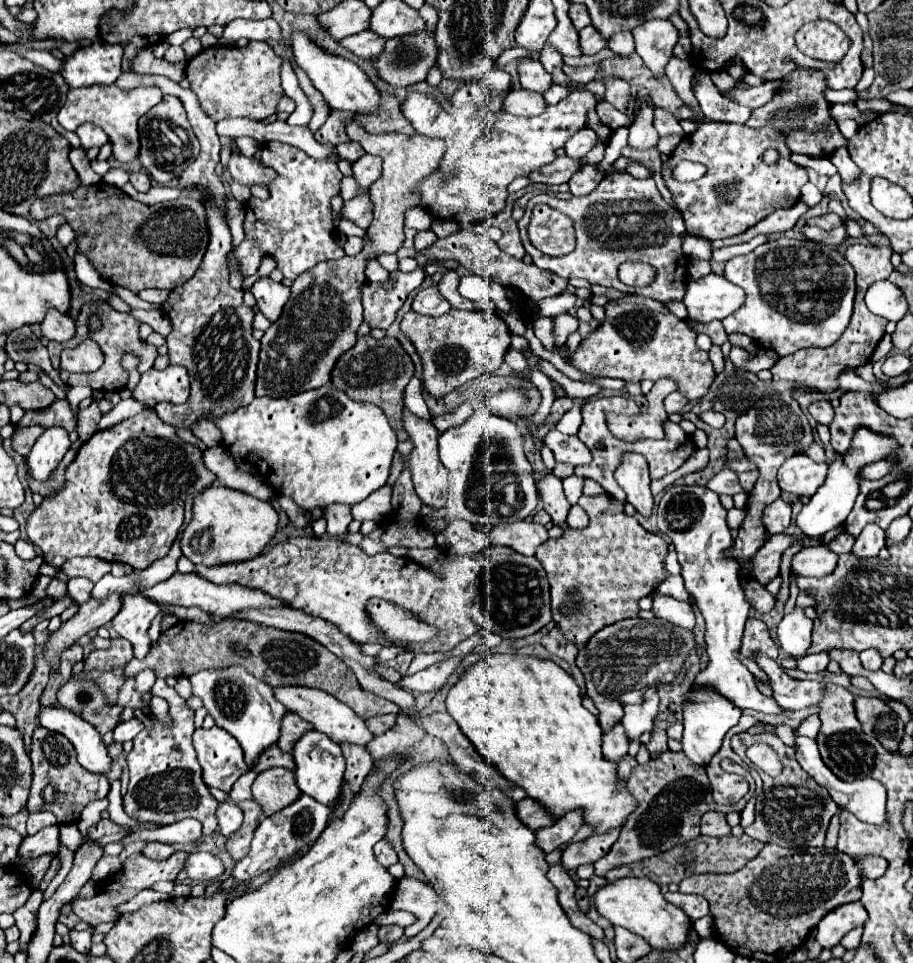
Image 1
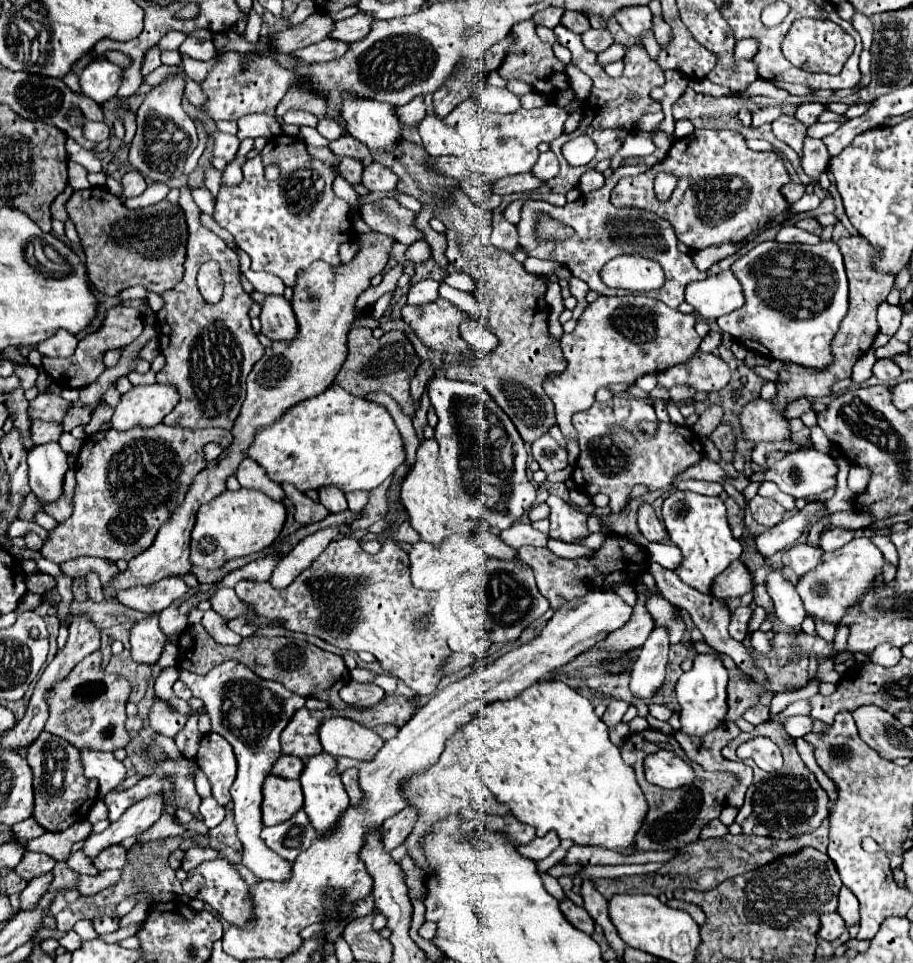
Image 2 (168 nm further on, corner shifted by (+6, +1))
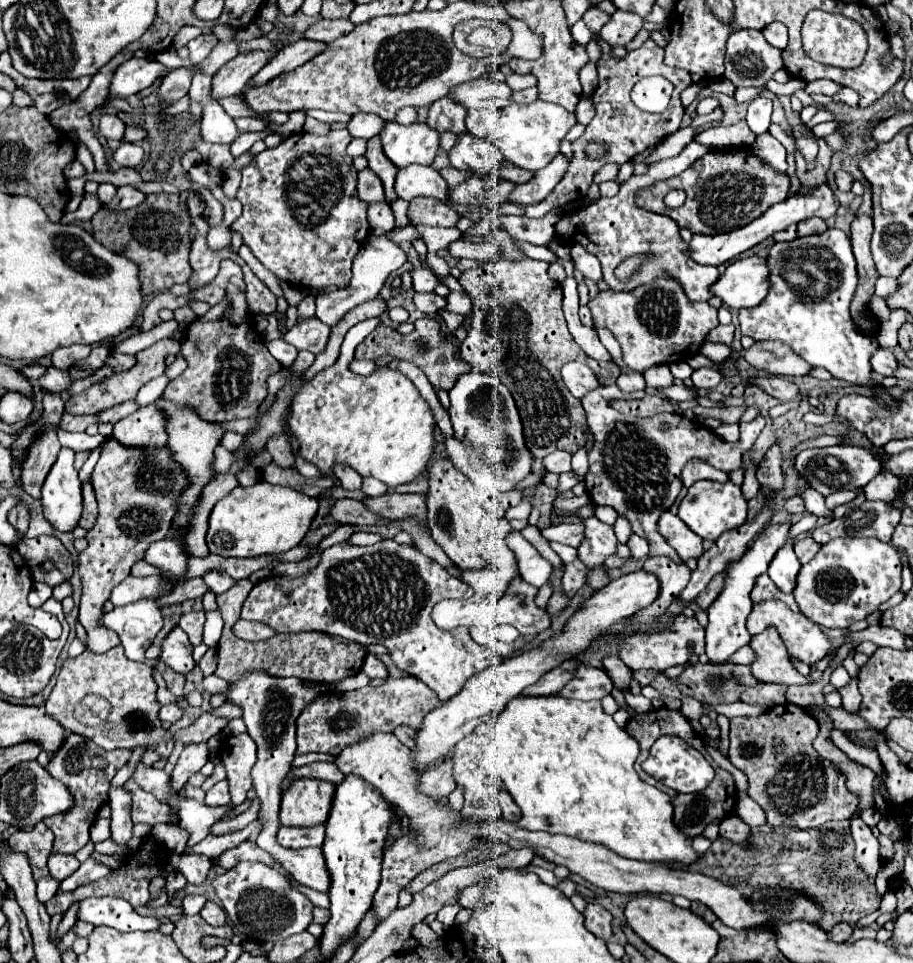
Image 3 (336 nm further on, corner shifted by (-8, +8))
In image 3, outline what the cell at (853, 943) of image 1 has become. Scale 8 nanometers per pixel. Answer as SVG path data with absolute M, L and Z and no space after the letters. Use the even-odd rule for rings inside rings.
M852 817L852 837L856 841L854 861L862 871L866 871L872 877L876 877L880 869L880 855L878 855L878 839L872 835L872 829L858 817Z

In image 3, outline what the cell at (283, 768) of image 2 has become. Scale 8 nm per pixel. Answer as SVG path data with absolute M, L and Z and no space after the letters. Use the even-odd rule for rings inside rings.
M312 763L300 769L292 769L296 777L312 777L312 779L324 779L324 781L344 781L344 775L334 763Z

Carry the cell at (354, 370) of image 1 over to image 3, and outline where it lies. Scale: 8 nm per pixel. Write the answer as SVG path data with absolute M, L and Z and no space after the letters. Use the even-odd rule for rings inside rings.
M424 317L424 319L418 319L416 321L416 329L410 333L410 335L400 335L396 329L392 327L386 327L386 325L380 325L376 327L354 351L354 357L356 359L378 359L382 355L394 355L396 359L406 359L406 361L412 361L416 363L424 373L426 377L430 379L430 383L434 387L440 387L440 389L452 389L452 385L456 383L456 377L460 373L468 373L470 371L470 365L468 361L456 357L456 353L460 351L460 341L456 337L446 337L442 335L440 331L440 323L436 319L430 319L430 317Z

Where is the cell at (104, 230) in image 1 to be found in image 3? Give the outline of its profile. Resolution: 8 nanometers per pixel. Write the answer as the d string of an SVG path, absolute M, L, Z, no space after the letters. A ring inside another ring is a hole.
M152 193L146 195L142 205L138 205L136 209L128 209L124 213L114 213L102 207L92 217L92 227L94 237L104 247L138 263L142 293L146 297L154 297L176 283L186 283L188 277L192 275L192 267L188 263L190 215L188 211L180 209L178 195Z

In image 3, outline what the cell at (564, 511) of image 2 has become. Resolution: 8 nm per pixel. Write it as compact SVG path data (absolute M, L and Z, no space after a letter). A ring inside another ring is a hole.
M588 517L582 521L586 527L586 539L578 547L578 559L588 567L602 567L604 561L616 553L616 535L614 529L596 517Z

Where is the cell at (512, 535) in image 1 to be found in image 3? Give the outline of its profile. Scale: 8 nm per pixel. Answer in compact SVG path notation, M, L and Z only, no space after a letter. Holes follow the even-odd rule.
M560 523L560 525L552 525L548 529L542 529L542 535L546 539L570 545L570 547L578 547L580 541L584 541L584 525L582 523Z

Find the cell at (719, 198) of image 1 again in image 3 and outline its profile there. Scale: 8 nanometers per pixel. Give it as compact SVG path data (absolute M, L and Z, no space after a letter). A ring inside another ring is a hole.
M742 147L708 151L694 165L690 165L678 177L658 183L652 189L644 189L638 193L636 203L646 211L654 211L658 215L668 215L678 223L678 227L686 227L692 233L716 235L740 229L754 219L758 219L768 207L786 199L790 189L788 175L776 173L772 167L764 165L752 151ZM670 189L682 189L686 193L686 201L682 207L670 209L664 203L664 197Z

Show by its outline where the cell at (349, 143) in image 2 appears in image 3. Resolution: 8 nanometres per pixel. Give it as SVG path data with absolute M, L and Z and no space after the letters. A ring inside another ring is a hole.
M378 137L368 139L368 151L366 151L366 159L368 159L368 167L382 179L384 191L386 191L386 203L396 201L396 191L394 191L394 181L396 181L396 167L394 163L384 155L382 151L382 143Z

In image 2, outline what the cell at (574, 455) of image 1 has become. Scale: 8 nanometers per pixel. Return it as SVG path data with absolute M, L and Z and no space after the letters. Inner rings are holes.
M544 432L538 440L534 440L532 456L540 464L540 468L550 474L554 470L562 470L568 466L568 450L562 448L548 432Z

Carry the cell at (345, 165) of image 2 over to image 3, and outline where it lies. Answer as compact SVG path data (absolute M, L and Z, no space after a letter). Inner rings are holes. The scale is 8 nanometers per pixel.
M364 169L364 171L358 173L358 197L360 197L360 201L364 201L366 205L384 201L382 181L380 181L380 179L376 177L376 173L372 173L370 169Z

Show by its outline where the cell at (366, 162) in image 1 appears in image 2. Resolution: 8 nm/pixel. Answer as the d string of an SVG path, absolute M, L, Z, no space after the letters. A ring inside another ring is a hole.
M374 162L370 168L364 168L362 184L370 192L392 192L396 188L396 174L392 174L386 166Z

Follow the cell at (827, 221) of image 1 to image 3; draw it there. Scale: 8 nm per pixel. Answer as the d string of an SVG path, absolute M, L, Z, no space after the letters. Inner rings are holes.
M812 217L812 219L804 219L798 223L798 237L806 237L806 235L818 235L824 233L828 227L824 223L824 219L820 217Z

